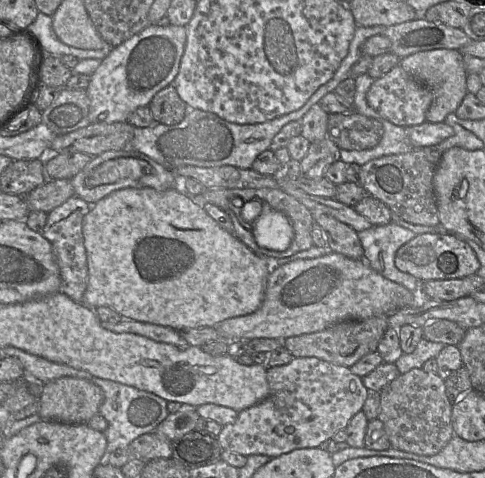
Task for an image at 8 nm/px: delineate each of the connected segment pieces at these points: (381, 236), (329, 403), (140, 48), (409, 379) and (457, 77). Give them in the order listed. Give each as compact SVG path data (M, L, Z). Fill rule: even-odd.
M392 213L392 222L385 225L372 226L364 231L358 232L358 237L363 247L363 259L368 265L383 277L403 285L412 292L419 292L421 288L421 281L413 275L400 271L395 266L395 255L397 250L409 242L418 234L424 233L443 233L448 234L447 230L439 224L438 226L424 226L409 223L396 214Z
M295 357L288 364L270 367L267 369L267 380L269 384L269 395L267 398L249 408L238 412L237 418L233 423L222 426L221 431L217 436L217 440L222 448L222 451L226 450L230 452L236 452L244 456L260 454L274 458L291 452L295 449L320 447L326 440L331 439L338 430L345 429L351 418L358 412L362 411L365 400L367 399L369 392L371 392L364 386L362 378L353 374L349 367L332 364L316 357Z
M166 19L162 23L148 25L125 42L112 47L108 55L101 60L97 70L90 76L86 90L89 99L89 122L126 122L134 110L148 106L156 93L168 85L172 85L179 71L186 35L186 27L169 24Z
M415 368L400 374L380 392L378 419L384 424L391 446L418 455L440 452L454 436L451 423L453 403L446 394L445 382L437 373Z
M435 49L417 52L401 58L399 65L431 89L433 100L426 113L426 121L428 122L436 123L445 121L449 114L455 113L463 98L468 93L464 55L459 50Z

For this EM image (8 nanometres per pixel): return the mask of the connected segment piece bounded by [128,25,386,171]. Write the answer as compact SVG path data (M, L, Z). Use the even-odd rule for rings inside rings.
M383 25L357 26L349 46L348 54L342 60L333 78L320 86L306 104L297 111L264 123L236 124L228 122L212 112L195 109L187 105L186 116L178 124L165 125L154 123L150 127L135 127L134 136L129 142L128 148L147 155L150 159L171 171L186 165L199 167L231 165L242 169L251 169L256 157L263 151L270 150L273 138L287 123L292 121L300 122L314 104L320 104L323 96L329 92L335 92L339 83L350 77L352 66L361 56L363 43L371 36L383 34L385 27Z

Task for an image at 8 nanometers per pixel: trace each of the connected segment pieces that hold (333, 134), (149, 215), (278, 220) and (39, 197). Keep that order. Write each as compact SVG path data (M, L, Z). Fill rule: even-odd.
M355 110L328 115L327 138L340 150L370 150L378 145L382 137L381 123Z
M150 187L124 188L111 193L95 204L91 204L90 211L83 220L83 238L87 253L88 283L81 304L91 309L106 306L121 314L123 319L149 322L179 330L182 328L213 327L226 319L251 314L259 309L264 300L268 275L271 272L265 257L255 254L235 235L223 229L206 213L203 207L192 200L188 193L183 194L175 188L165 191Z
M264 208L251 222L251 231L260 248L284 251L290 245L294 231L285 214L272 208Z
M53 179L35 188L25 196L29 211L49 213L74 195L71 180Z

